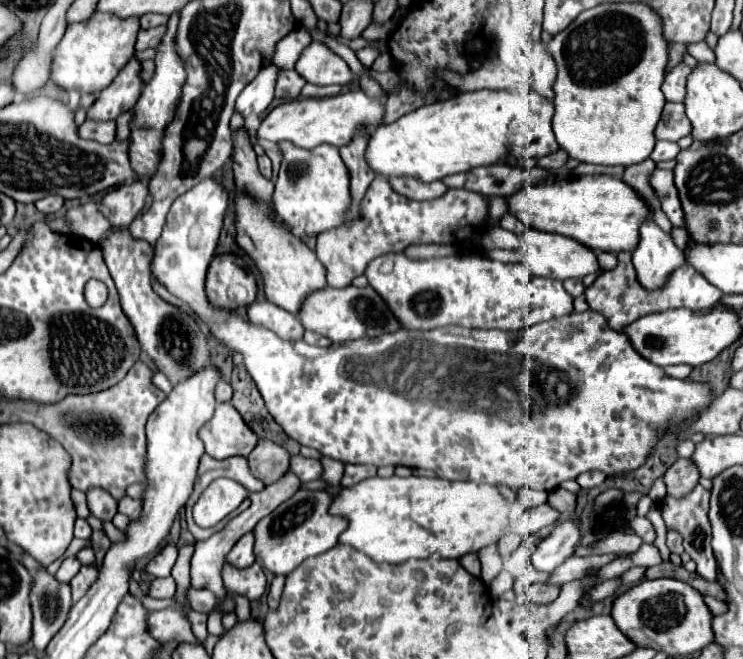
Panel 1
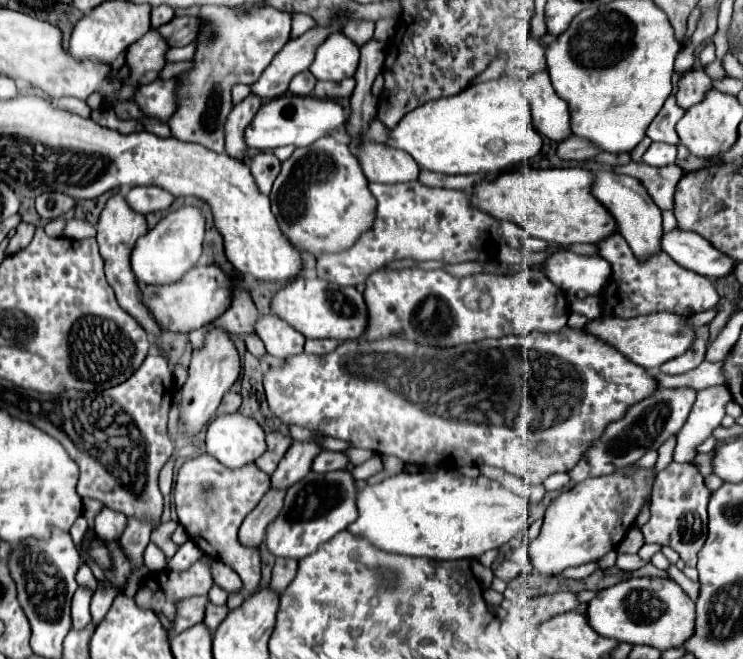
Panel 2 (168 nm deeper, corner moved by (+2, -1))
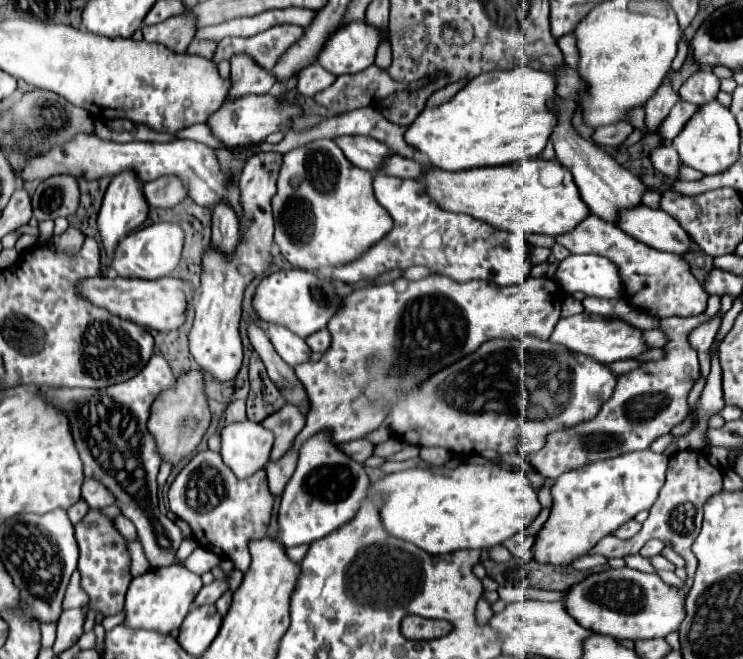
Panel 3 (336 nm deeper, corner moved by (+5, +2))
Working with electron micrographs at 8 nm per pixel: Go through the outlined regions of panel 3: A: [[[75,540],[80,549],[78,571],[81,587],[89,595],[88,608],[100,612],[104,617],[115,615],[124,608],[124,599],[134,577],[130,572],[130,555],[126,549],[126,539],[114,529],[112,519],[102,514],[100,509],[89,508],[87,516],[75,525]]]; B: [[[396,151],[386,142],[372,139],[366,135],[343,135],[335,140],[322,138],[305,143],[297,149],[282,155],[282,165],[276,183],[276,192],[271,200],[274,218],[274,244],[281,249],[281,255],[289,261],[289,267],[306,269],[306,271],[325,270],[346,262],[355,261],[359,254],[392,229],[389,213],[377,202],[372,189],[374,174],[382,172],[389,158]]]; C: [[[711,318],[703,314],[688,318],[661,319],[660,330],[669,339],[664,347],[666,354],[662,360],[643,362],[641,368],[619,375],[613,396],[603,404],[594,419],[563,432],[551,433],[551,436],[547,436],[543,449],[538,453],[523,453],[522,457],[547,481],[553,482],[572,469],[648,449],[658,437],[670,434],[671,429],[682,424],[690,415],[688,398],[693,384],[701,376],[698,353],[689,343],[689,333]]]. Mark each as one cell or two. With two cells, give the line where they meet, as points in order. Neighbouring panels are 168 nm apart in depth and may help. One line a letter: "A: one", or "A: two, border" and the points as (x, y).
A: one
B: two, border (334, 140), (347, 159), (373, 174)
C: one

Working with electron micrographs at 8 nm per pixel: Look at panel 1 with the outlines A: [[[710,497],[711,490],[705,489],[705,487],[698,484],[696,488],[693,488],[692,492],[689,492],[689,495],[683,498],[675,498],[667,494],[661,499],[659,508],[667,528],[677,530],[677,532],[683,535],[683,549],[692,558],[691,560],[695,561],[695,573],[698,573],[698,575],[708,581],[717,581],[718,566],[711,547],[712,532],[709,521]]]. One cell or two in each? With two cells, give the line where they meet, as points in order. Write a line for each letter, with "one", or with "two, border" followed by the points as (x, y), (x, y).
A: one

